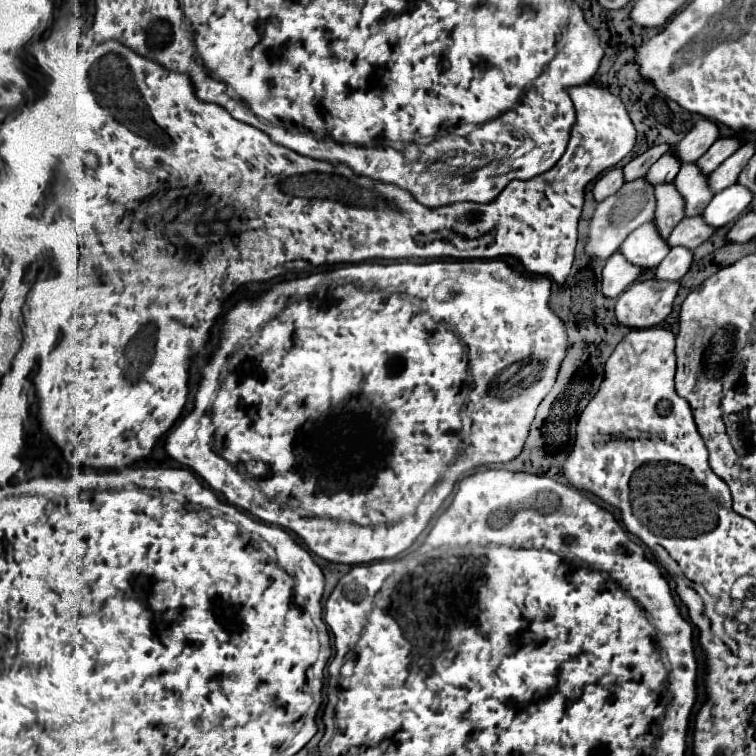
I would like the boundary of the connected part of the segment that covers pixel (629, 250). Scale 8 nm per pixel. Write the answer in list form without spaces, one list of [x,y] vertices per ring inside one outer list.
[[[645,223],[621,243],[619,251],[631,265],[641,267],[643,271],[651,271],[669,253],[669,247],[665,239],[659,239],[659,235],[655,235],[655,227],[651,227],[651,223]]]

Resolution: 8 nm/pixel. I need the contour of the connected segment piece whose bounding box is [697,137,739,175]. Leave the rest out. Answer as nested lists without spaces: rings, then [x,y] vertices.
[[[733,137],[719,139],[697,159],[697,167],[701,169],[703,175],[709,175],[711,171],[715,171],[737,149],[739,149],[739,141],[737,139],[733,139]]]

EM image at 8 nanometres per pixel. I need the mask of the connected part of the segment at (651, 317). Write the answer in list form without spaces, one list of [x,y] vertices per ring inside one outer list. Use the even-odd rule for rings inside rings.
[[[655,279],[633,283],[617,299],[615,317],[625,327],[655,327],[671,313],[677,289],[679,283],[655,283]]]

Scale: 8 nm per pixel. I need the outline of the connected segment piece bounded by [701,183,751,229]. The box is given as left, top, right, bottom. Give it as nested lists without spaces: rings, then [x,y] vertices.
[[[737,183],[727,187],[727,191],[721,191],[711,199],[711,203],[703,211],[703,221],[709,227],[725,227],[731,221],[735,221],[747,207],[751,205],[751,191],[745,187],[739,187]]]

